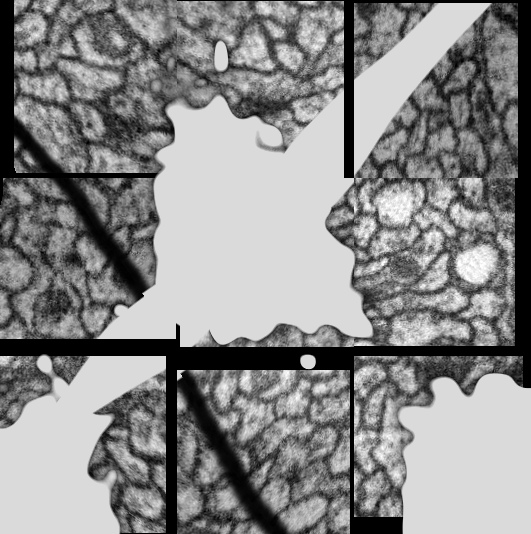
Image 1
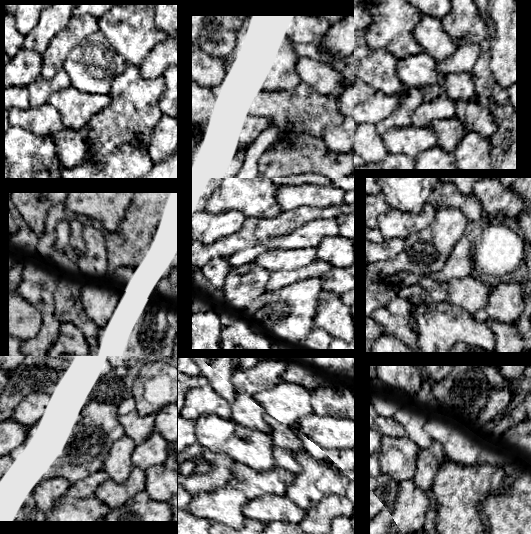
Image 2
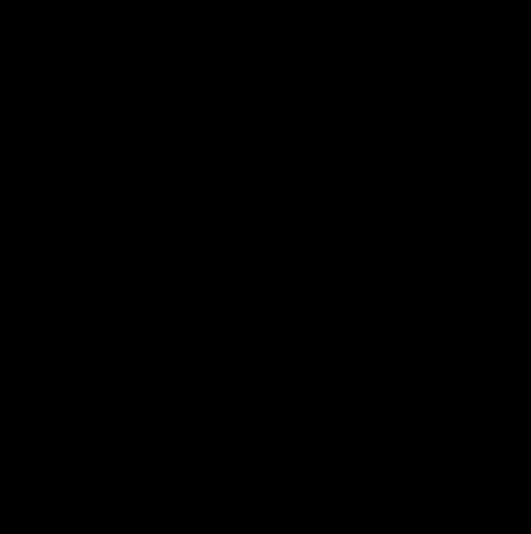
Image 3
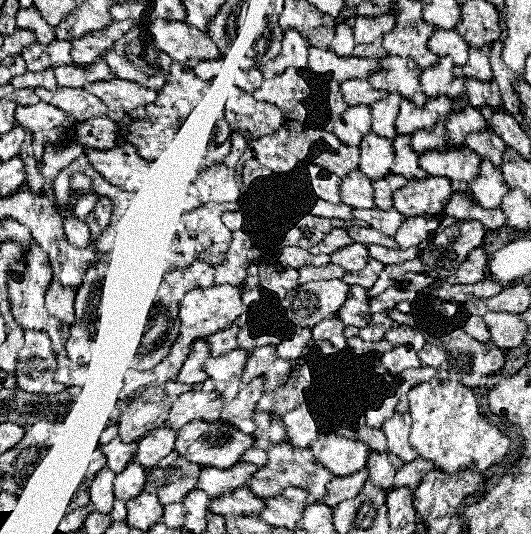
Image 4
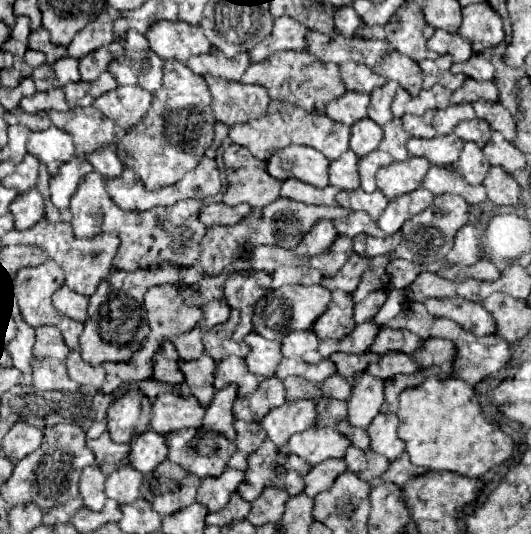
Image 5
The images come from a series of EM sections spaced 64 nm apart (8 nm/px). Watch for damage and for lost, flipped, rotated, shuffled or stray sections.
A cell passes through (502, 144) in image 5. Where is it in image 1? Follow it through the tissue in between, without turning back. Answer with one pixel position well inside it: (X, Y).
(470, 182)

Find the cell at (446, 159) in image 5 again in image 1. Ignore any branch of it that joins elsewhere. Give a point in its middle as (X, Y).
(419, 177)

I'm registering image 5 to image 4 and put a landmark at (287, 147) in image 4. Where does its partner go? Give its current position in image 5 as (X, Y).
(273, 130)

